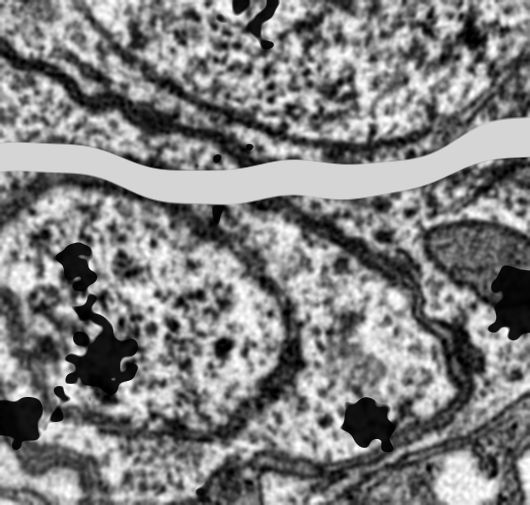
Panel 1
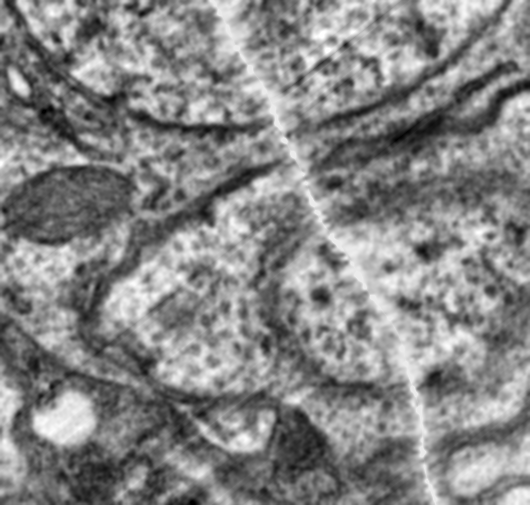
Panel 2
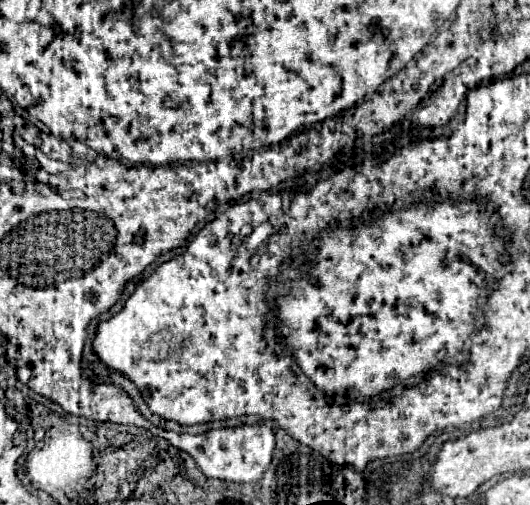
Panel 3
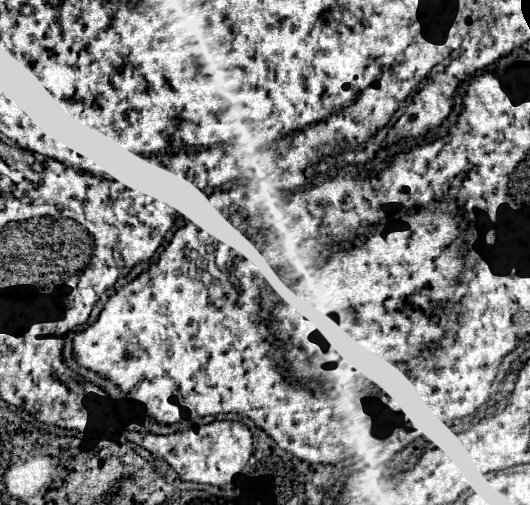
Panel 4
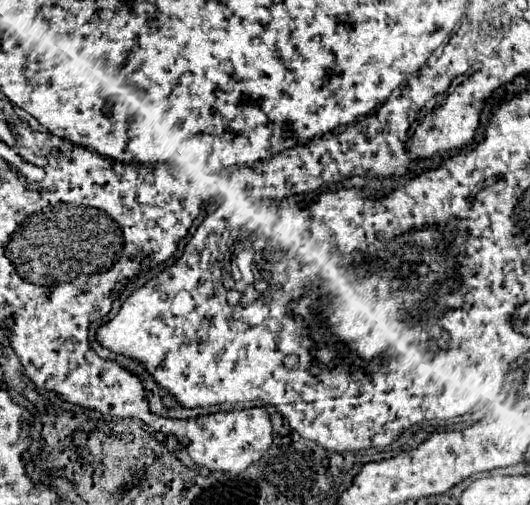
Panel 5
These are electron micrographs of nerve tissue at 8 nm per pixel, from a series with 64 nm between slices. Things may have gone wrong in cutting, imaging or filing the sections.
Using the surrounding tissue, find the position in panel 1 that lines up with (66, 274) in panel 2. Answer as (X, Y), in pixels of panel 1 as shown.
(478, 338)

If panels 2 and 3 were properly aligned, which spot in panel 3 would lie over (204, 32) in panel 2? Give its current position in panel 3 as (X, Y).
(169, 66)

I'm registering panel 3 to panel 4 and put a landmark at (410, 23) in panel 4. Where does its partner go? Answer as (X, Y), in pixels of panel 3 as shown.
(425, 29)

